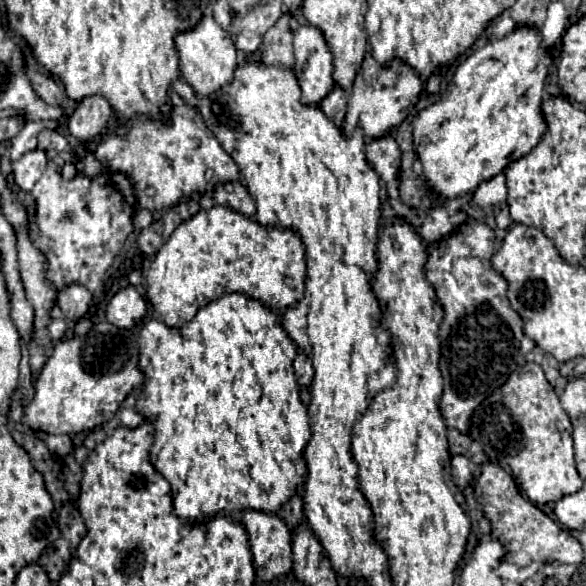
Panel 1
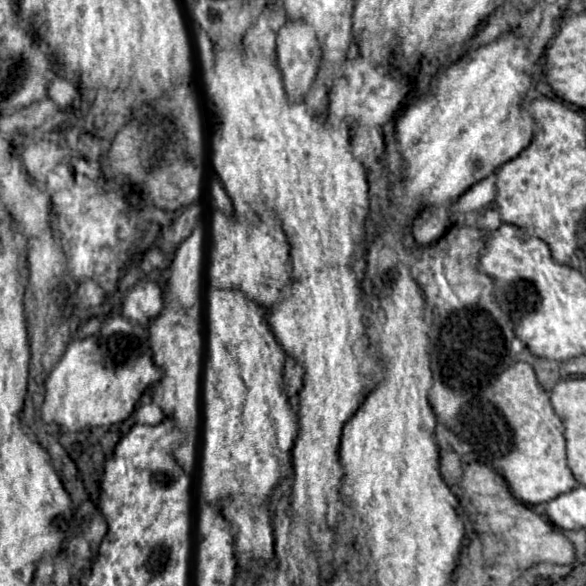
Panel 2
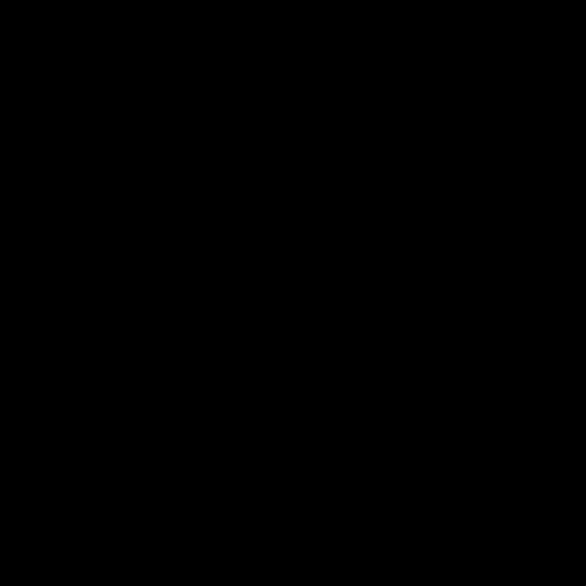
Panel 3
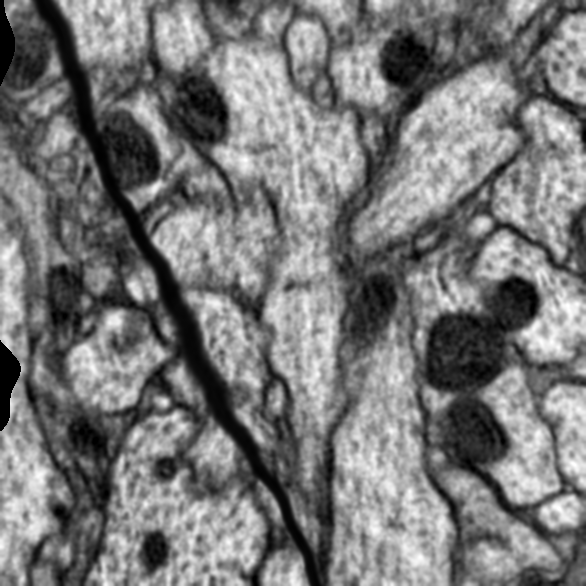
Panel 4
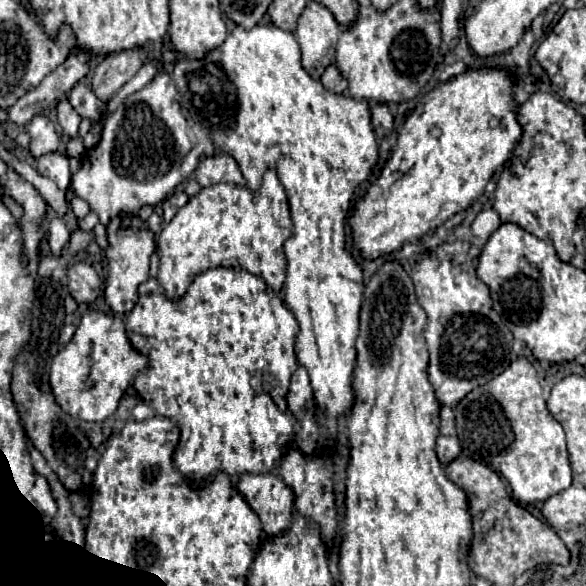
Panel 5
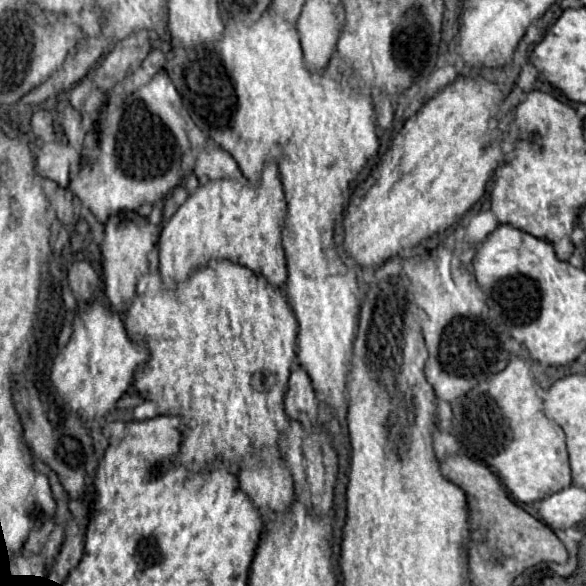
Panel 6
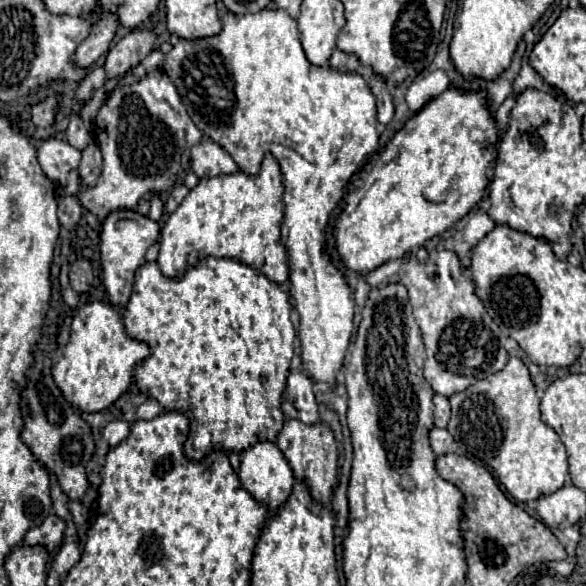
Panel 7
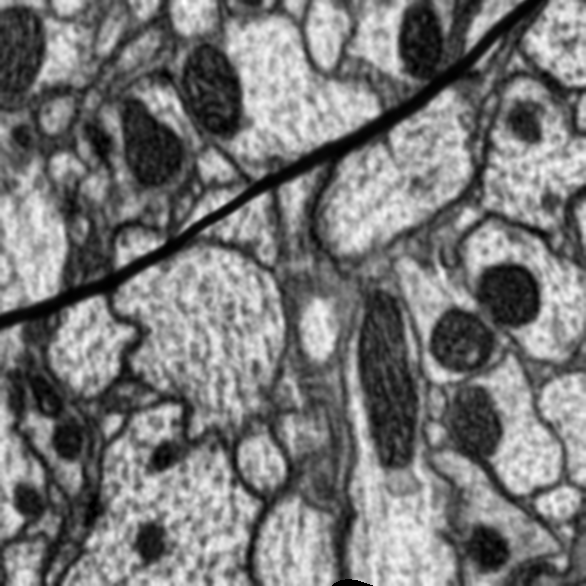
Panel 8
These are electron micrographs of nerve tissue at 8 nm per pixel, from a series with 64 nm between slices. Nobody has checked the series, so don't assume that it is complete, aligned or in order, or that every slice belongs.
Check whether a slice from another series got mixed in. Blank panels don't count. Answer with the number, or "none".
none

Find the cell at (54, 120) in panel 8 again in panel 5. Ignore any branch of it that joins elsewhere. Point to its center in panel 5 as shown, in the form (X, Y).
(44, 140)

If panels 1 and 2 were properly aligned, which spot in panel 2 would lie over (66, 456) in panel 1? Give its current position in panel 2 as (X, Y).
(83, 455)

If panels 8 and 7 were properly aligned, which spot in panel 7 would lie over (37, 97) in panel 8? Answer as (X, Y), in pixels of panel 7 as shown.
(32, 89)

